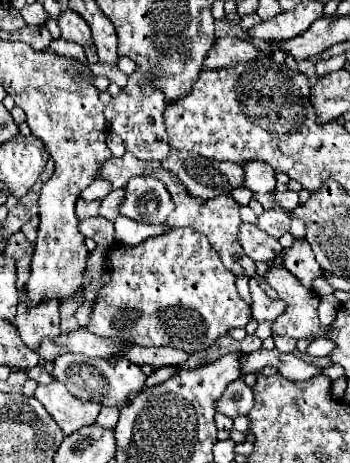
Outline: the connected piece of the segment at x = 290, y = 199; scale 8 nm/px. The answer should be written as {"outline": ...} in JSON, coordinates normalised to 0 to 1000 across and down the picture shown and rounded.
{"outline":[[[817,410],[817,415],[806,415],[806,419],[789,419],[783,428],[789,428],[789,436],[794,436],[817,458],[834,458],[834,454],[846,449],[846,441],[851,441],[851,415],[834,415],[834,410]]]}

